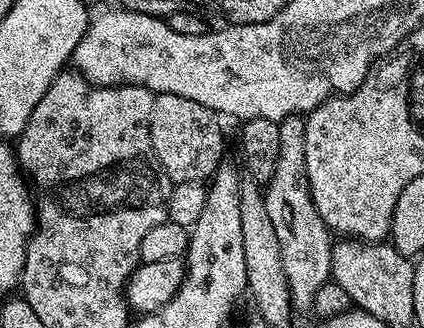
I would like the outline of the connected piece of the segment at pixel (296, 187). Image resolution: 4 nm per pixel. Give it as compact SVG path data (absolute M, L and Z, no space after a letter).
M293 114L283 118L278 123L280 130L280 154L276 156L276 172L272 172L270 181L265 183L264 193L268 208L269 219L272 220L273 229L276 231L277 243L280 244L281 263L287 277L288 288L291 290L291 304L295 311L309 311L314 305L316 292L325 282L331 281L330 261L332 260L332 232L327 228L316 206L312 204L312 196L308 188L308 172L304 164L304 128L305 117Z

